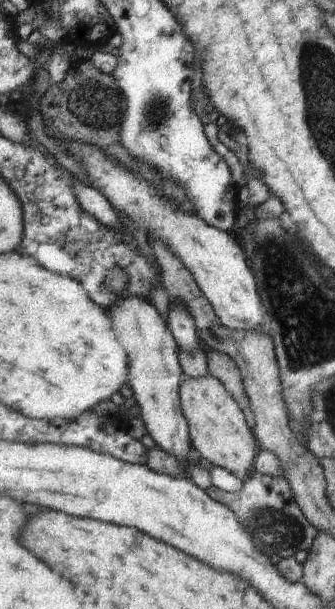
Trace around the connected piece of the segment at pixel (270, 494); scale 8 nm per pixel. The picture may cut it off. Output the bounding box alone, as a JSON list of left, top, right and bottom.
[206,471,316,559]

